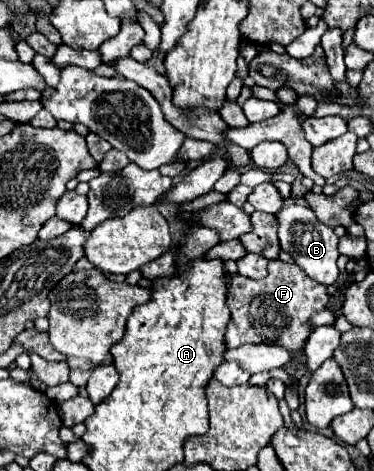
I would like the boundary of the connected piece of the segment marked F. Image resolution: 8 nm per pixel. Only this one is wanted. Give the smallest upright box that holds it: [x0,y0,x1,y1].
[225,260,327,356]

